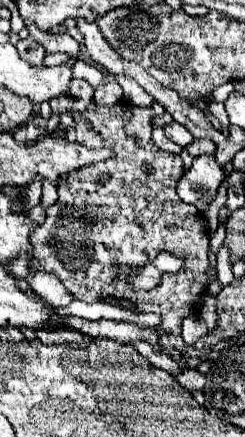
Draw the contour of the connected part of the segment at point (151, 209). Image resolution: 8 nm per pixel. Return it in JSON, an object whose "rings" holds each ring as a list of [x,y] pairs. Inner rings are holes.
{"rings":[[[121,101],[111,109],[89,105],[85,113],[71,115],[75,127],[69,129],[65,137],[85,147],[109,147],[113,159],[83,167],[61,179],[57,203],[47,209],[45,223],[35,227],[29,235],[33,245],[29,269],[33,273],[55,273],[75,299],[87,303],[105,299],[133,305],[141,303],[141,313],[159,313],[161,323],[155,327],[159,333],[157,343],[171,359],[181,361],[187,347],[181,337],[181,321],[191,313],[199,313],[203,307],[203,291],[209,283],[209,237],[205,217],[197,207],[183,203],[177,195],[183,161],[153,143],[153,107],[141,109]],[[163,251],[185,261],[181,271],[165,273],[161,283],[151,291],[129,289],[129,273],[143,269]]]}

